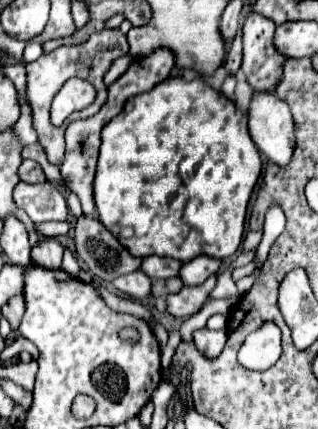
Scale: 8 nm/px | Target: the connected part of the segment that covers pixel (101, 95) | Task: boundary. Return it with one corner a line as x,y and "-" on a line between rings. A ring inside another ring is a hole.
104,28
102,32
92,34
82,44
76,44
76,46
70,46
70,48
56,48
50,54
42,54
36,62
26,64
26,96
28,96
28,104
32,108
32,128
36,130
38,144
44,148
50,164
60,166
62,160
64,160
64,130
66,130
66,126
74,120
94,116
104,106
106,96
108,96
106,84
104,84
104,74
110,70
110,64
116,58
126,56
126,54
128,54
128,40
120,32
120,28
-
68,78
84,78
84,80
92,82
96,86
98,94
96,94
96,100
86,110
74,112
72,116
68,116
64,120
62,126
54,128
54,124
50,122
50,104
52,104
52,98
58,94
58,90
64,86
64,82

